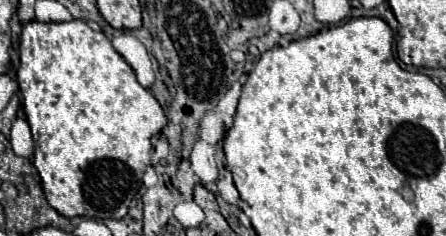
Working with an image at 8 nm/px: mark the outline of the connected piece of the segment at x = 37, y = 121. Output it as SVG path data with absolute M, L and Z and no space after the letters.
M32 20L26 22L22 26L20 36L20 68L16 72L18 78L18 86L22 92L22 104L24 104L24 112L26 112L26 120L32 128L32 136L34 136L34 144L36 144L36 152L34 152L34 166L42 178L42 188L44 194L50 202L50 206L54 210L58 210L62 216L66 218L74 218L74 216L84 216L84 218L124 218L128 212L130 202L134 200L134 196L140 192L142 188L142 176L144 170L150 166L150 158L152 158L152 136L160 134L160 130L166 126L166 116L162 106L158 104L158 100L152 96L152 92L148 88L144 88L138 80L134 70L126 64L126 60L114 50L112 42L102 34L92 30L84 20L70 20L70 22L38 22Z

